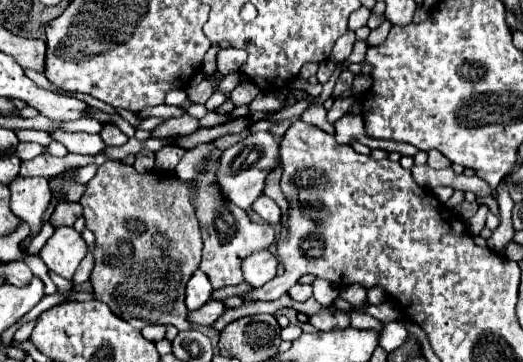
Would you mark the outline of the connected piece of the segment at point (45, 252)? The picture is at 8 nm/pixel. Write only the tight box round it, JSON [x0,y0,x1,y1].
[39,226,87,280]

